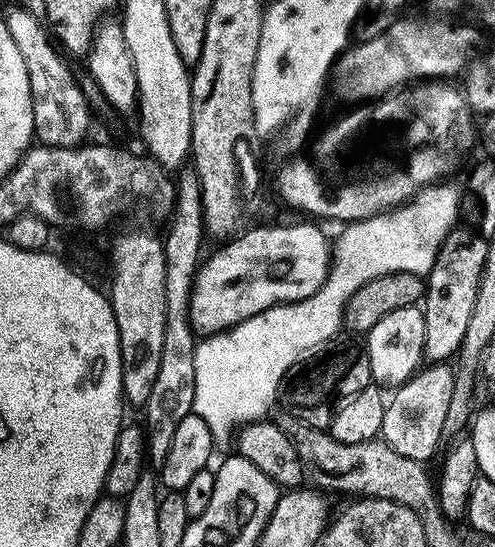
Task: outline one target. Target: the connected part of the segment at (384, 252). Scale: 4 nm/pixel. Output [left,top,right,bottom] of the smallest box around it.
[193,181,462,445]

